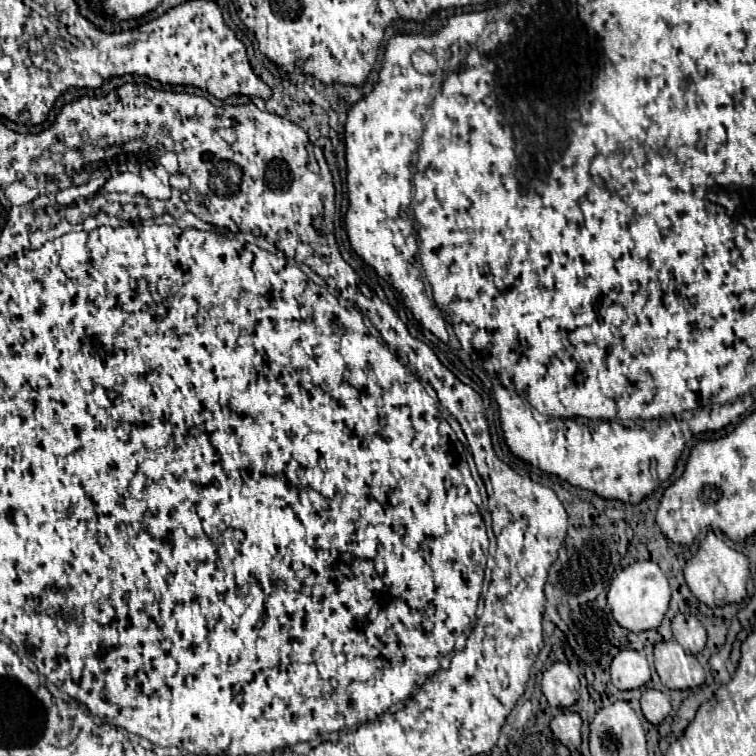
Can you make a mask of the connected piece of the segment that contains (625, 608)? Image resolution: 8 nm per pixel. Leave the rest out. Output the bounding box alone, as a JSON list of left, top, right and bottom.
[607,561,671,633]

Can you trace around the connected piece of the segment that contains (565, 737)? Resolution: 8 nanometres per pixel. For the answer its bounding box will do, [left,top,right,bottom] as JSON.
[551,713,581,751]

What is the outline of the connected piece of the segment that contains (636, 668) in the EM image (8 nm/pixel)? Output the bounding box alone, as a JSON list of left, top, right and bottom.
[611,649,651,689]

